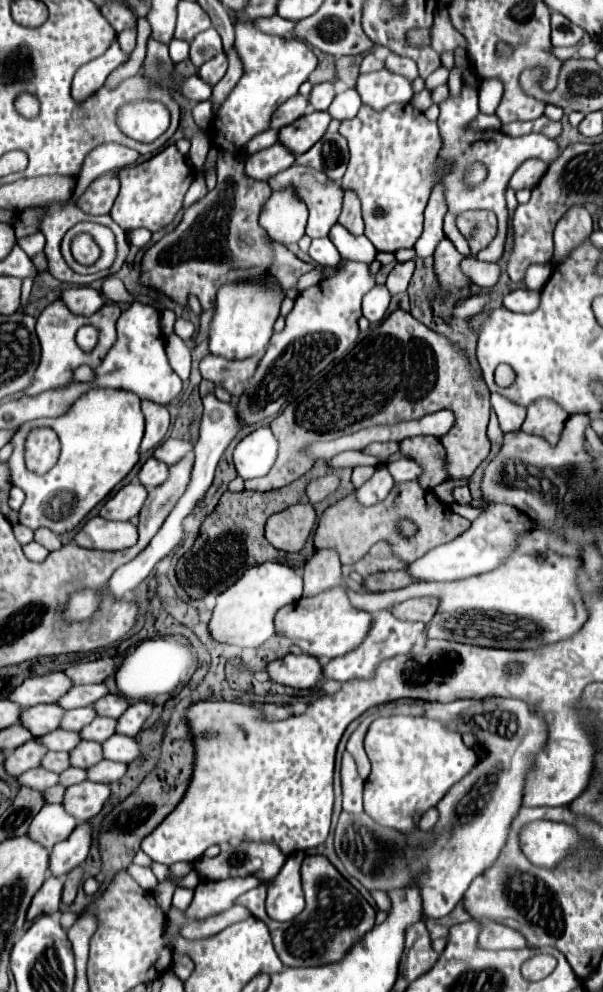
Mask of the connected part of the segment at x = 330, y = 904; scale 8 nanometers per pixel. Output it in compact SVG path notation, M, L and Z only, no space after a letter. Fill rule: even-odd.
M306 856L302 862L302 890L306 896L306 908L290 922L276 922L264 910L266 886L252 888L242 894L236 902L246 906L256 918L266 922L272 934L274 948L284 962L284 966L324 966L338 962L346 950L352 948L372 926L374 908L364 900L364 896L328 862L326 856Z

